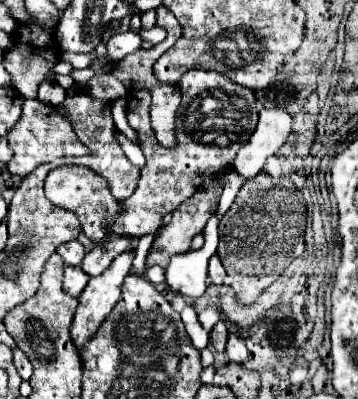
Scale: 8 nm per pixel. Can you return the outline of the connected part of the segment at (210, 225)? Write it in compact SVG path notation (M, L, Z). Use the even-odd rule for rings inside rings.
M218 205L212 207L212 216L208 220L203 234L204 247L198 251L188 251L182 255L174 255L166 269L166 283L172 291L198 299L204 295L208 287L208 261L216 253L219 243L218 226L219 221L216 217Z

